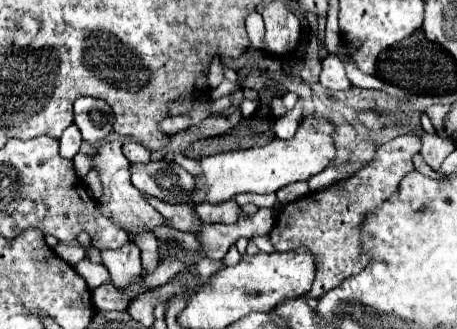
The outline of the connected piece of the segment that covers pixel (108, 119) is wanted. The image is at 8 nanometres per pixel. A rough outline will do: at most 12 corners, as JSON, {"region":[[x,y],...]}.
{"region":[[80,97],[74,125],[94,145],[112,131],[106,101]]}

